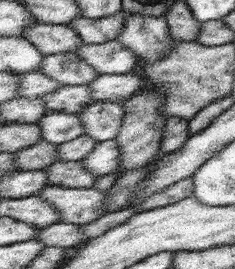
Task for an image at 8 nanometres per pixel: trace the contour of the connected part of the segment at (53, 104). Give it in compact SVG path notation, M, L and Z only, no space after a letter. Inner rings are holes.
M66 85L50 95L42 95L40 100L52 112L80 114L93 101L92 88L87 85Z

